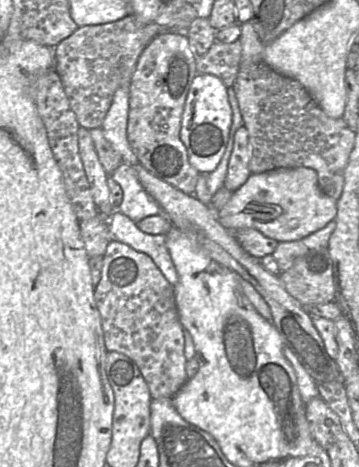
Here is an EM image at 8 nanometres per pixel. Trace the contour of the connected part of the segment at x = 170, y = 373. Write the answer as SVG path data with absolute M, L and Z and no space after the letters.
M112 239L103 255L101 279L95 286L94 298L101 316L106 350L124 354L135 362L147 383L152 399L172 398L187 381L184 328L179 320L174 288L151 257Z

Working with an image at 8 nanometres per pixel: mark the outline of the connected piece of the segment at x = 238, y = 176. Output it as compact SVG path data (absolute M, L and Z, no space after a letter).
M245 125L235 133L233 150L228 163L228 171L224 181L226 189L232 193L240 188L249 178L250 143L249 133Z

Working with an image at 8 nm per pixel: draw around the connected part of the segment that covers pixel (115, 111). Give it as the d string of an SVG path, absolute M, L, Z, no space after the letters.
M121 86L116 90L101 129L104 137L120 154L123 163L134 166L138 163L138 159L127 138L129 95L130 86Z

